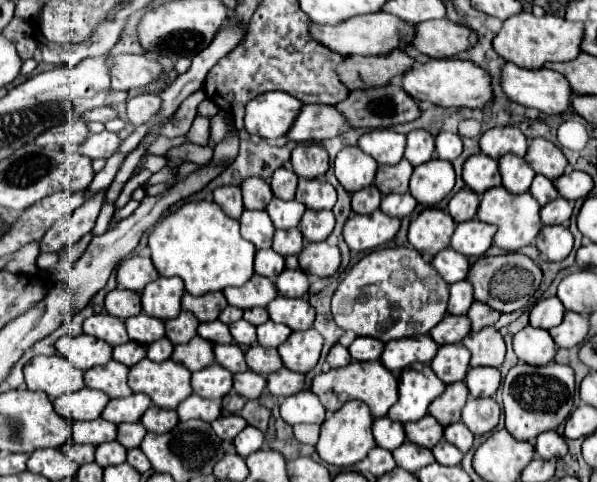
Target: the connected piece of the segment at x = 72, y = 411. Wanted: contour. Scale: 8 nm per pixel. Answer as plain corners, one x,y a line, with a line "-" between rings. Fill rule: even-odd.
84,387
80,391
54,399
54,409
62,417
66,417
70,423
78,419
88,421
88,419
98,419
108,401
110,397
104,391

